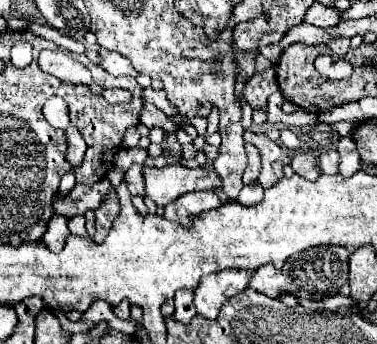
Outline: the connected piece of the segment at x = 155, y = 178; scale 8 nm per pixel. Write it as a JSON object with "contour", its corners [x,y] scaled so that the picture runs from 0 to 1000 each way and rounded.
{"contour":[[[475,474],[438,480],[427,491],[379,480],[379,526],[390,573],[401,573],[422,602],[459,590],[469,573],[501,555],[570,549],[586,538],[586,520],[560,480],[538,491],[496,491]]]}

